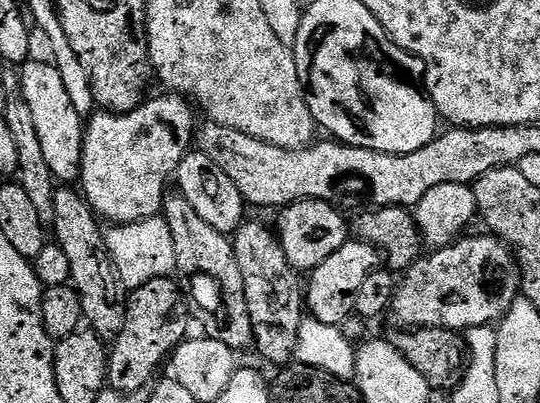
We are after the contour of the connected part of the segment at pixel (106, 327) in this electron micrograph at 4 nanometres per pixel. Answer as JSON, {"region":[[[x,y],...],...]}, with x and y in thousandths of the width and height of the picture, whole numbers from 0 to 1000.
{"region":[[[115,457],[102,469],[96,496],[96,591],[131,650],[130,700],[148,734],[157,806],[183,829],[191,844],[222,834],[233,792],[237,722],[219,690],[185,543],[157,489],[143,469]]]}

